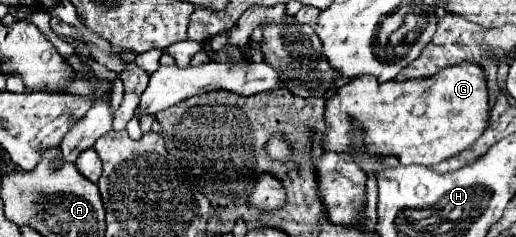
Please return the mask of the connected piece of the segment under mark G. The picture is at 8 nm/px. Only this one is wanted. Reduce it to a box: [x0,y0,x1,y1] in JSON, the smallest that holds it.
[321,65,489,167]

